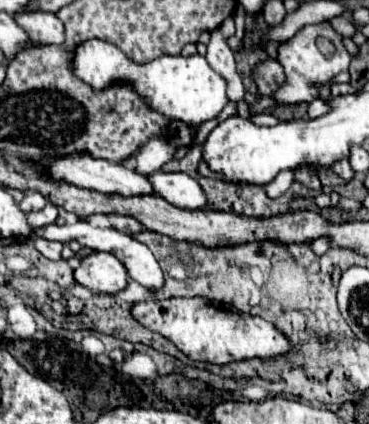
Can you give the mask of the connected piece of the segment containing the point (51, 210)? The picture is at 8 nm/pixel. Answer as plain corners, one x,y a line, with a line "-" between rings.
47,204
43,210
29,212
29,214
27,214
27,222
29,222
33,228
41,228
41,226
53,224
55,218
57,218
57,206
53,206
53,204

